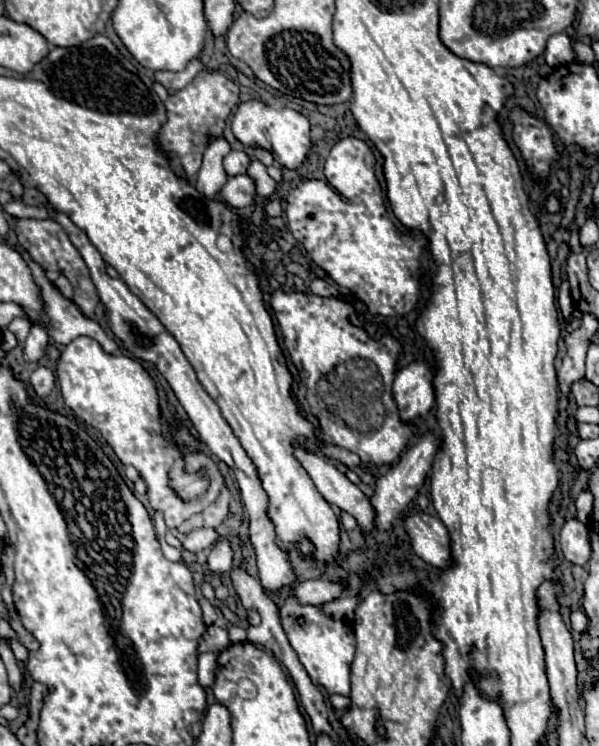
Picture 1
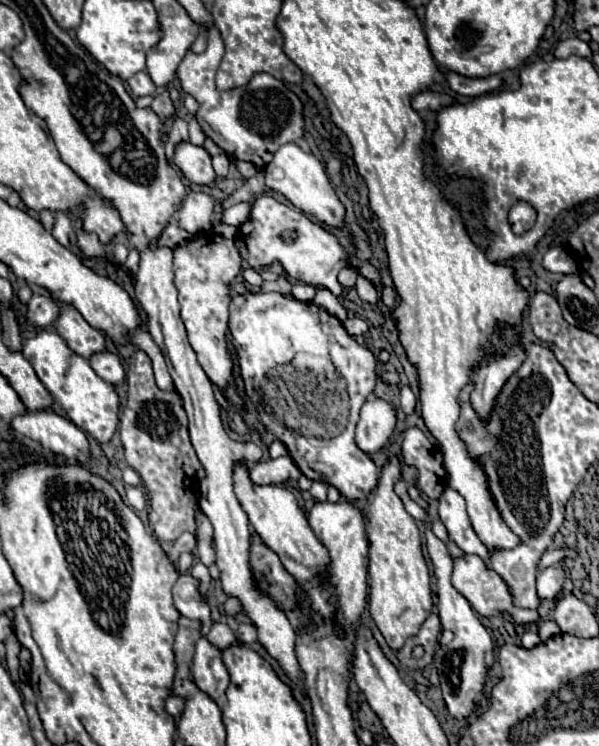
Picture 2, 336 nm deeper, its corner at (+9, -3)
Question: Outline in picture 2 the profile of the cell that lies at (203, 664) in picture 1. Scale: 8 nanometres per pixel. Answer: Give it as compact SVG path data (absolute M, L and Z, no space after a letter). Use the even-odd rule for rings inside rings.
M171 694L171 696L167 698L167 712L169 712L171 716L179 718L179 716L181 716L181 712L183 712L183 708L185 708L185 702L187 702L185 698Z

